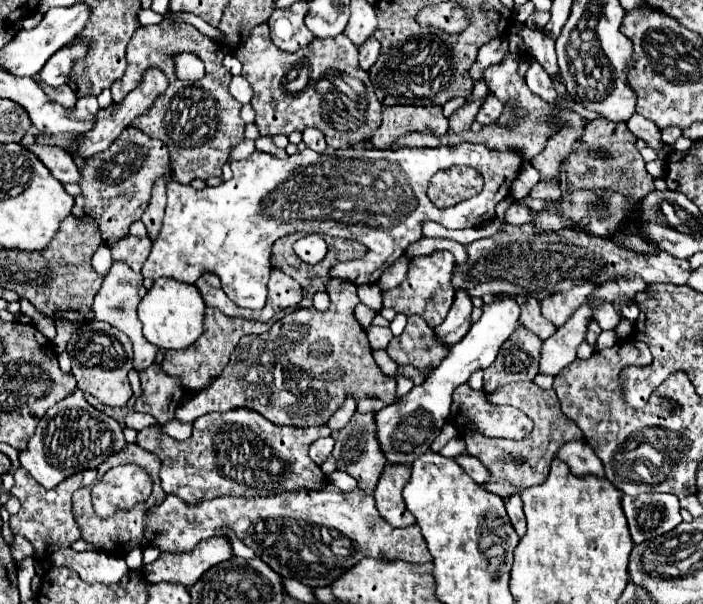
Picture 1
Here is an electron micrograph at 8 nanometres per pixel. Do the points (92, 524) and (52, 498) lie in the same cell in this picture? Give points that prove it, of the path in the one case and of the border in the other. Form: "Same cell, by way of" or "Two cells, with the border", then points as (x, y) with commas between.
Two cells, with the border (81, 538), (80, 528), (78, 527), (78, 524), (76, 523), (76, 520), (73, 516), (73, 494), (76, 491), (83, 489), (84, 487), (92, 487)

